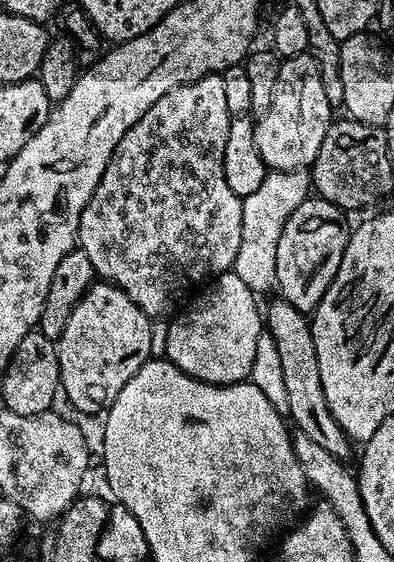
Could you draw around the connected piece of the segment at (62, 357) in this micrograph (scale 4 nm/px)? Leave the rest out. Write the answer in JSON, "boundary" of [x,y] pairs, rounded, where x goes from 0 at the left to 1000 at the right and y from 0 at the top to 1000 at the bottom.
{"boundary":[[[246,498],[216,520],[208,534],[178,555],[178,569],[168,569],[168,584],[147,605],[147,648],[152,649],[152,692],[160,706],[173,706],[173,715],[193,730],[213,737],[261,738],[299,712],[299,698],[320,690],[320,683],[386,637],[381,605],[388,568],[378,566],[310,512],[287,509],[282,502]]]}

